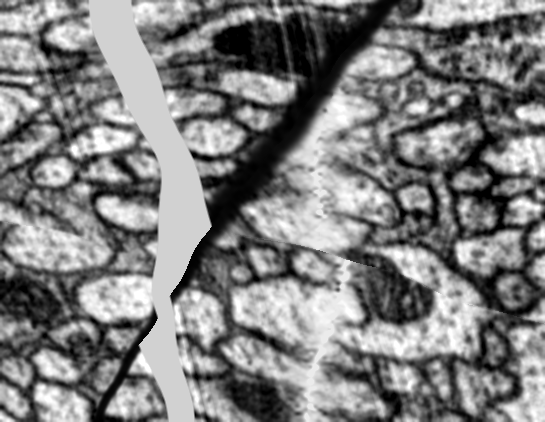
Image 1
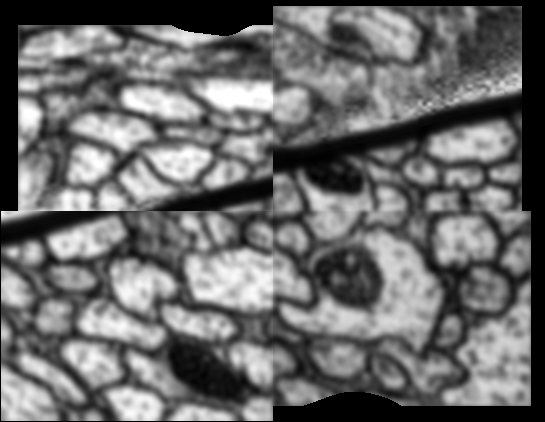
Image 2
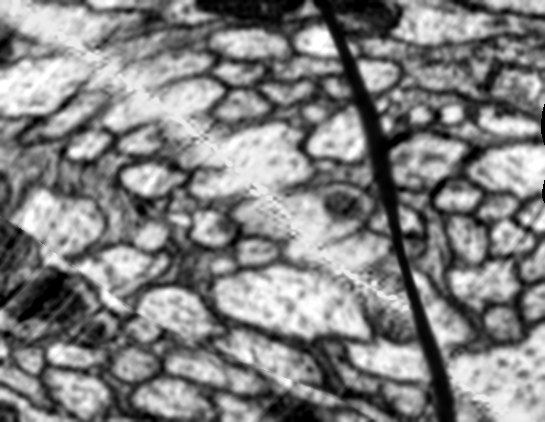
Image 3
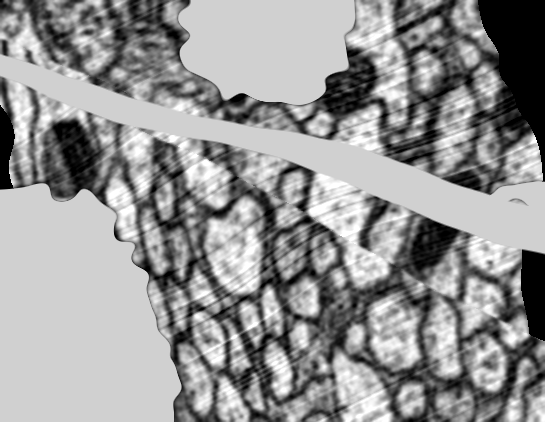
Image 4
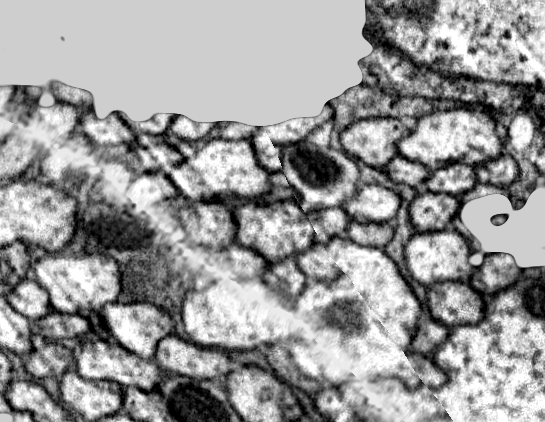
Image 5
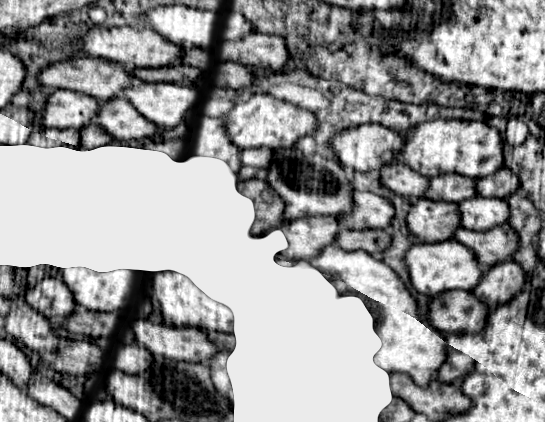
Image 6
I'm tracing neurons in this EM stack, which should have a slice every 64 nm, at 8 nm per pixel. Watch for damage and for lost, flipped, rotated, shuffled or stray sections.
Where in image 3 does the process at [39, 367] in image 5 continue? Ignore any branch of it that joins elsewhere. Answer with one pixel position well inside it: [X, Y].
[134, 365]

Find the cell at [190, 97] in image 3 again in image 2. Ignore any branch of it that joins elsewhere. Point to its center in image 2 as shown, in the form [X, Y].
[180, 162]

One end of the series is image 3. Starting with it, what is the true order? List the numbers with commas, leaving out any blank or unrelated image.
3, 1, 4, 2, 6, 5

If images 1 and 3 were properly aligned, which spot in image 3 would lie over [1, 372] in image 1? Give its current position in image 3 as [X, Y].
[5, 357]

